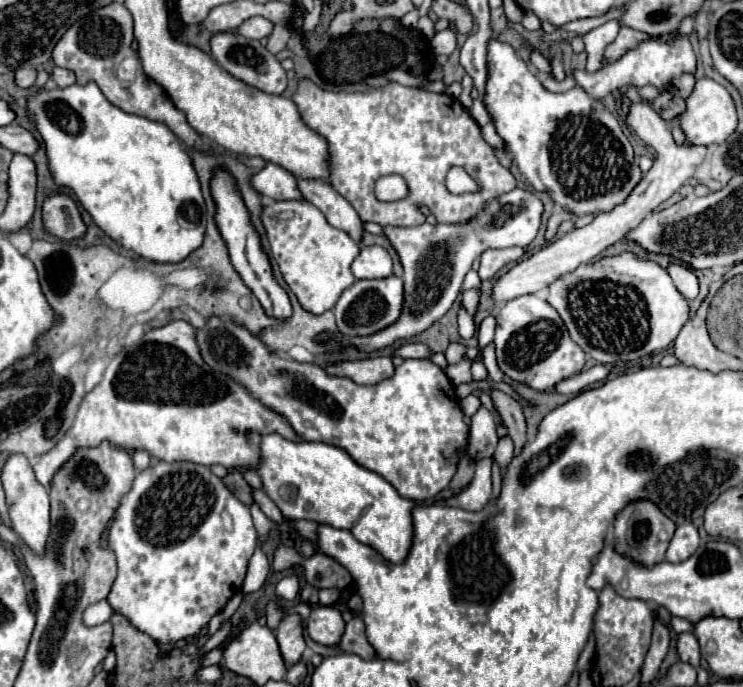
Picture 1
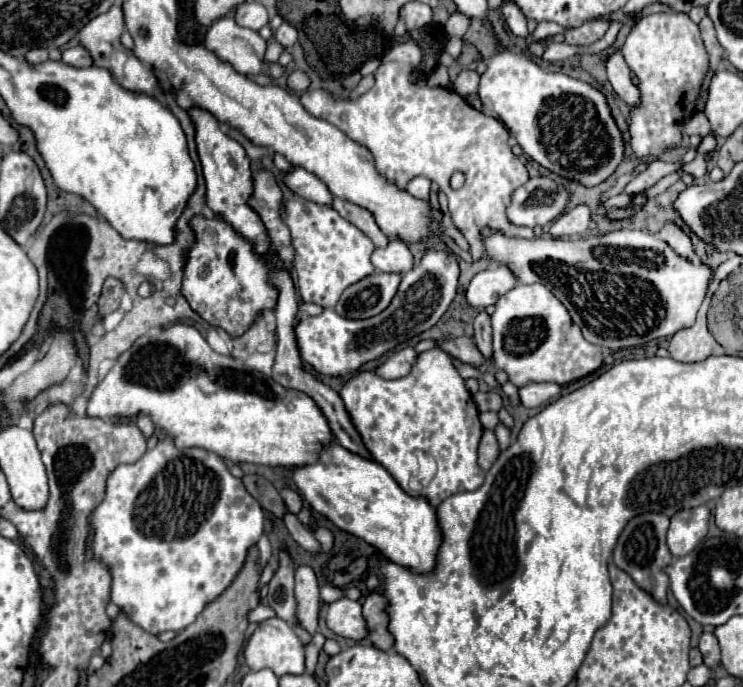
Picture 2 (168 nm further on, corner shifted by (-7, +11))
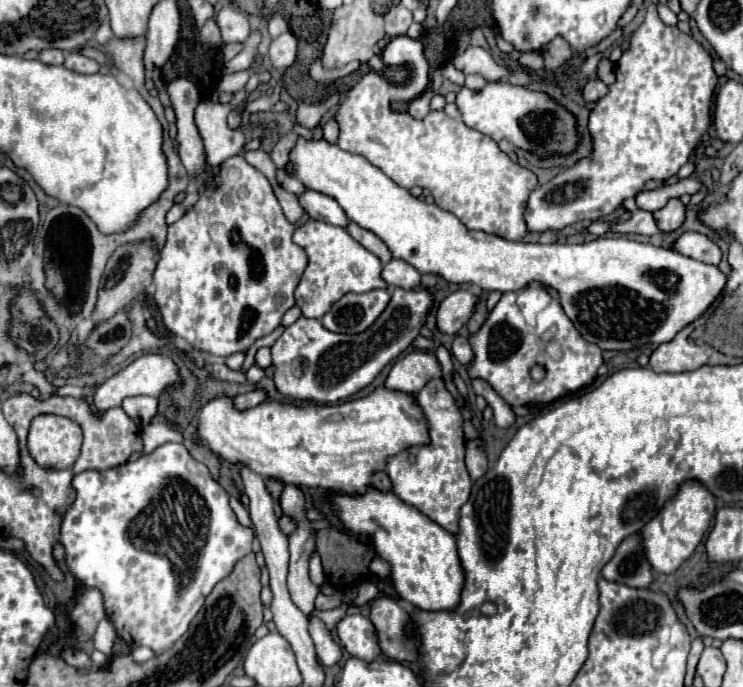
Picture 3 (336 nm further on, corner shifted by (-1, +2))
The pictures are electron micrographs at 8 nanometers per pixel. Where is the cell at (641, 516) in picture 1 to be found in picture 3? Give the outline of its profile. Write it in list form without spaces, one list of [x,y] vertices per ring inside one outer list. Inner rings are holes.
[[[633,533],[621,541],[613,559],[603,567],[603,577],[607,581],[623,583],[627,587],[645,589],[653,583],[655,575],[645,557],[643,539],[639,533]]]

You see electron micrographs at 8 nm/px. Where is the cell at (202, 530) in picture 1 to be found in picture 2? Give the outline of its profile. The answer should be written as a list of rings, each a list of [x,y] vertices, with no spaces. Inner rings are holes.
[[[165,436],[163,440],[159,440],[159,444],[155,448],[149,448],[137,462],[119,464],[107,478],[107,488],[105,488],[103,502],[91,512],[91,516],[87,520],[89,530],[93,532],[93,546],[91,546],[93,558],[99,560],[101,564],[105,564],[111,572],[111,578],[113,578],[113,582],[111,582],[111,602],[115,602],[131,622],[135,622],[137,626],[141,626],[149,634],[161,634],[161,632],[167,632],[167,630],[181,632],[183,628],[193,624],[195,618],[201,614],[201,610],[211,600],[215,600],[215,596],[219,596],[227,588],[227,584],[231,584],[231,580],[237,576],[239,568],[245,562],[247,550],[253,544],[257,544],[257,540],[263,536],[263,522],[265,522],[265,514],[263,514],[259,502],[245,490],[243,482],[227,470],[223,458],[219,458],[213,452],[207,452],[203,448],[179,450],[173,444],[171,436]]]

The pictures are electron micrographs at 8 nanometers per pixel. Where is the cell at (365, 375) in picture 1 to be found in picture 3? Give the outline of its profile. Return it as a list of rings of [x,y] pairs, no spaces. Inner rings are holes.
[[[413,351],[393,365],[385,379],[385,387],[415,395],[433,377],[441,377],[437,357],[427,351]]]

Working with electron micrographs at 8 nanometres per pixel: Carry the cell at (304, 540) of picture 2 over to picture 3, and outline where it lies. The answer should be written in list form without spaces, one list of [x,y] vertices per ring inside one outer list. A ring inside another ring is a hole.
[[[313,551],[311,553],[311,559],[309,559],[309,575],[311,575],[311,581],[321,587],[325,583],[325,575],[323,575],[323,569],[321,569],[321,559],[319,559],[319,553]]]

